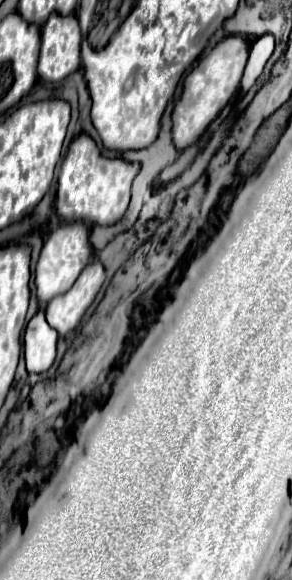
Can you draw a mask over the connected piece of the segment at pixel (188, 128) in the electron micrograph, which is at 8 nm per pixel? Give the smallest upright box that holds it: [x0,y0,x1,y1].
[173,37,249,151]

